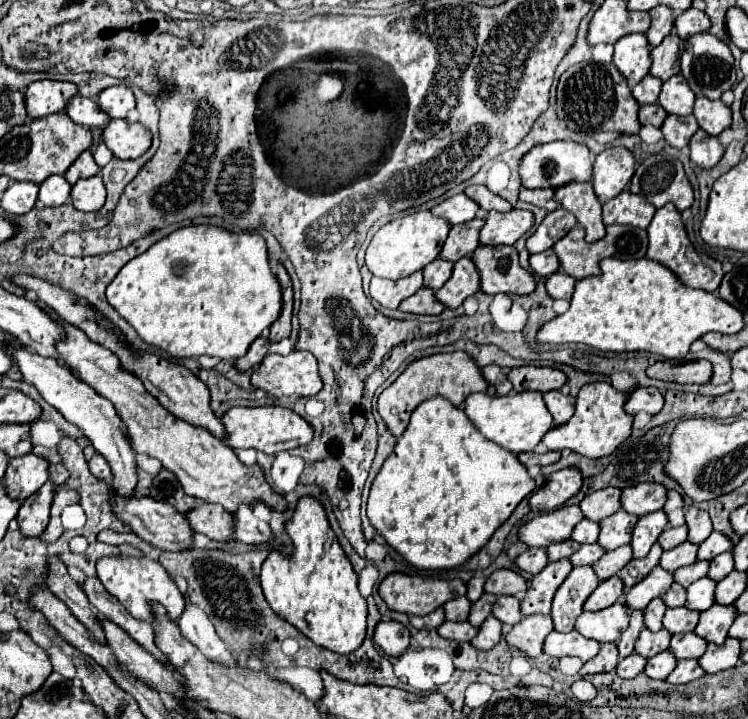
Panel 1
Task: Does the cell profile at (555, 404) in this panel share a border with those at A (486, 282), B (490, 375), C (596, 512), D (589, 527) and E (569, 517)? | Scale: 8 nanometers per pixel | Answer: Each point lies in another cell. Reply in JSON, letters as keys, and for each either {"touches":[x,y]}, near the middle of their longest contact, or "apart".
{"A":"apart","B":"apart","C":"apart","D":"apart","E":"apart"}

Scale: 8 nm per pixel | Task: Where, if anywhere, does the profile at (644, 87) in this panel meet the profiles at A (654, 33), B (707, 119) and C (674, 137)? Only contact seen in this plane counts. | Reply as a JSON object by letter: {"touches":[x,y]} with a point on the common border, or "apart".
{"A":"apart","B":"apart","C":"apart"}

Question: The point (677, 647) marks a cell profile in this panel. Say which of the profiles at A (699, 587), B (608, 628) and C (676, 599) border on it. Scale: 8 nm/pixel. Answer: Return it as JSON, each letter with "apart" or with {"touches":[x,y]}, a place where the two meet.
{"A":"apart","B":"apart","C":"apart"}

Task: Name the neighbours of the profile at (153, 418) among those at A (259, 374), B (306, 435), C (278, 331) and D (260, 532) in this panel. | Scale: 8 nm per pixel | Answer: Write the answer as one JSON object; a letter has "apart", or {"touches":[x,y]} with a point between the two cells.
{"A":"apart","B":{"touches":[227,444]},"C":"apart","D":{"touches":[239,504]}}

